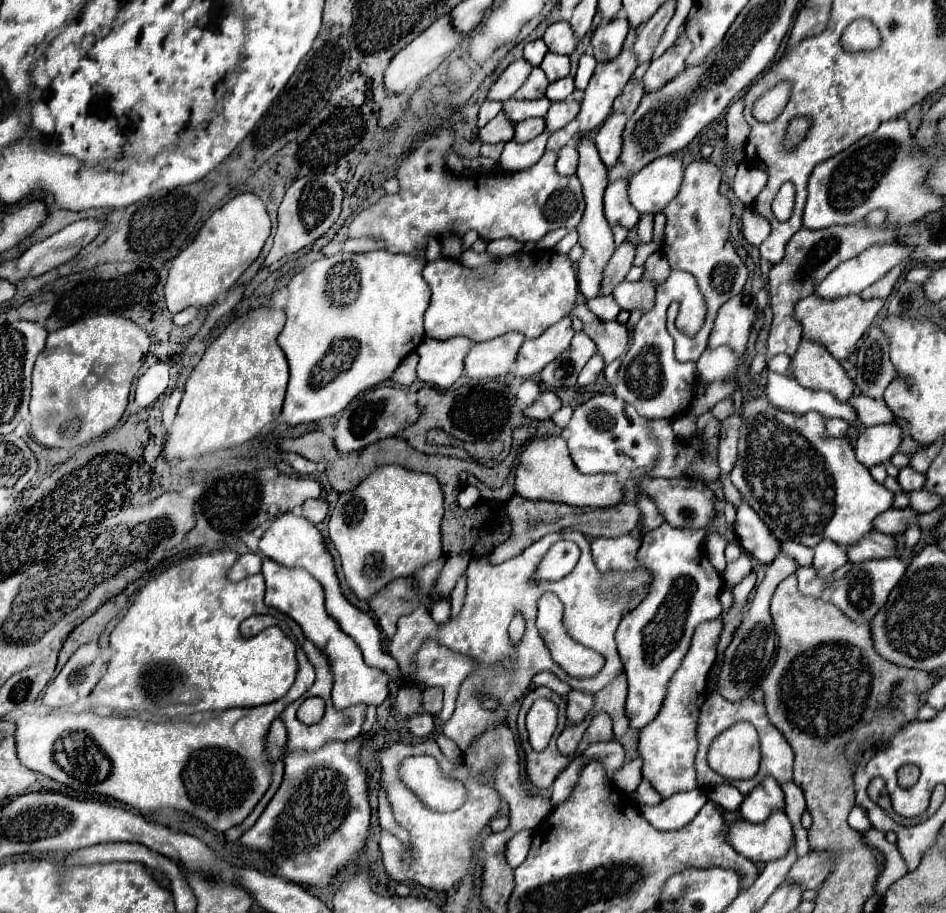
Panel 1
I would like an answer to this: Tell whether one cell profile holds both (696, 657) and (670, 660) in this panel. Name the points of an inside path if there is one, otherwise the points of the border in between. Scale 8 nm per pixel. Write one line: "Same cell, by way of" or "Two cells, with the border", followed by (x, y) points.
Two cells, with the border (664, 699), (668, 681), (670, 681), (672, 675), (682, 664), (690, 648), (696, 627), (700, 623), (710, 620)

